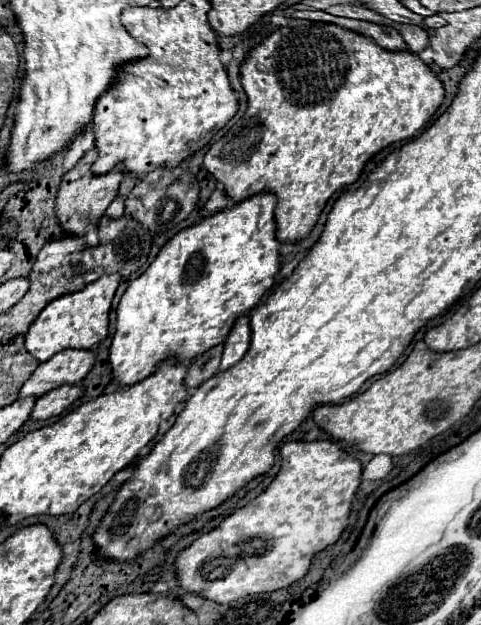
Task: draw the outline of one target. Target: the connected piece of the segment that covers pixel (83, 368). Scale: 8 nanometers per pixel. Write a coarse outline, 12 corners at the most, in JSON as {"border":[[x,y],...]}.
{"border":[[66,350],[40,364],[20,398],[76,384],[92,370],[96,354]]}

